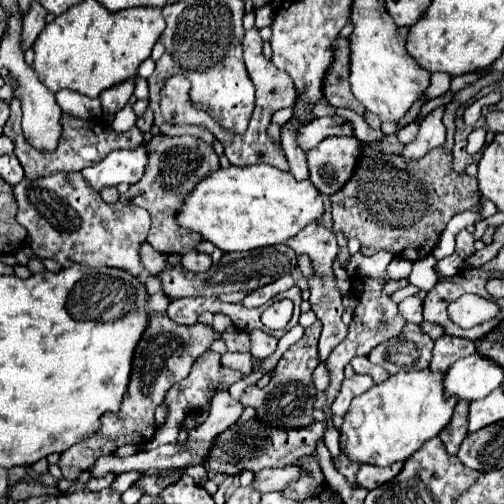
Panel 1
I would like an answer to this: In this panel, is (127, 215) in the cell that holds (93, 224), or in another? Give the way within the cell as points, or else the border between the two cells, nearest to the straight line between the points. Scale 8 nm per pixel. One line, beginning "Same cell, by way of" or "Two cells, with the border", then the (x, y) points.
Same cell, by way of (108, 215)

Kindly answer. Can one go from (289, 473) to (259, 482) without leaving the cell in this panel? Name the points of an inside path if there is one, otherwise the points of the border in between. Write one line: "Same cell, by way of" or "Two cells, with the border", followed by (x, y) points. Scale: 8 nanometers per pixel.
Same cell, by way of (262, 483)

